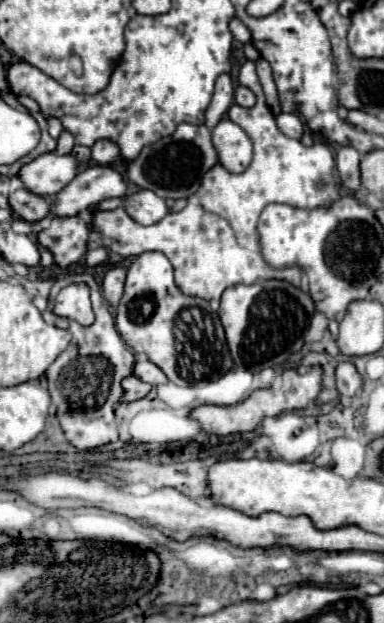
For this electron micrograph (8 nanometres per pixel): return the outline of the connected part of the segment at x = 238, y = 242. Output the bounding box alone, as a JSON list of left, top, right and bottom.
[89,81,339,299]

